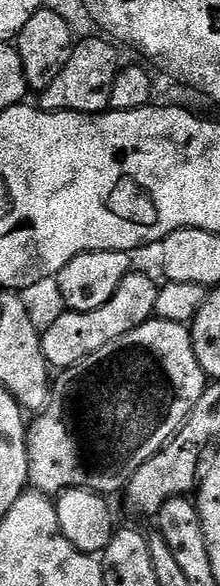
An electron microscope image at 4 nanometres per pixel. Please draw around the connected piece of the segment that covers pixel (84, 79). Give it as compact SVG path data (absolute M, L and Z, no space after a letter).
M88 35L77 40L72 46L72 54L58 74L58 79L50 83L39 94L39 108L47 113L103 113L110 106L110 93L114 91L114 81L120 74L122 60L116 54L117 46L103 36Z

